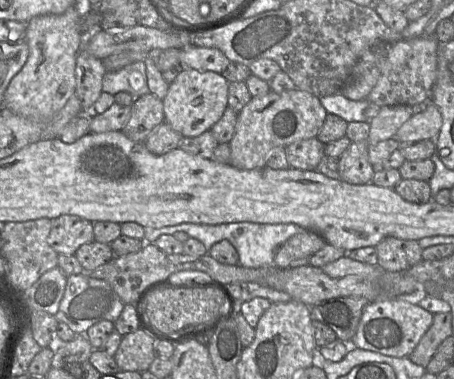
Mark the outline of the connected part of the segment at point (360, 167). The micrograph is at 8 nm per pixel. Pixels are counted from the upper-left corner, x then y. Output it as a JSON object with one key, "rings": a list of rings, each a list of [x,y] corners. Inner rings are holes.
{"rings":[[[368,140],[352,142],[338,158],[338,173],[342,181],[353,185],[372,182],[377,168],[368,159]]]}

